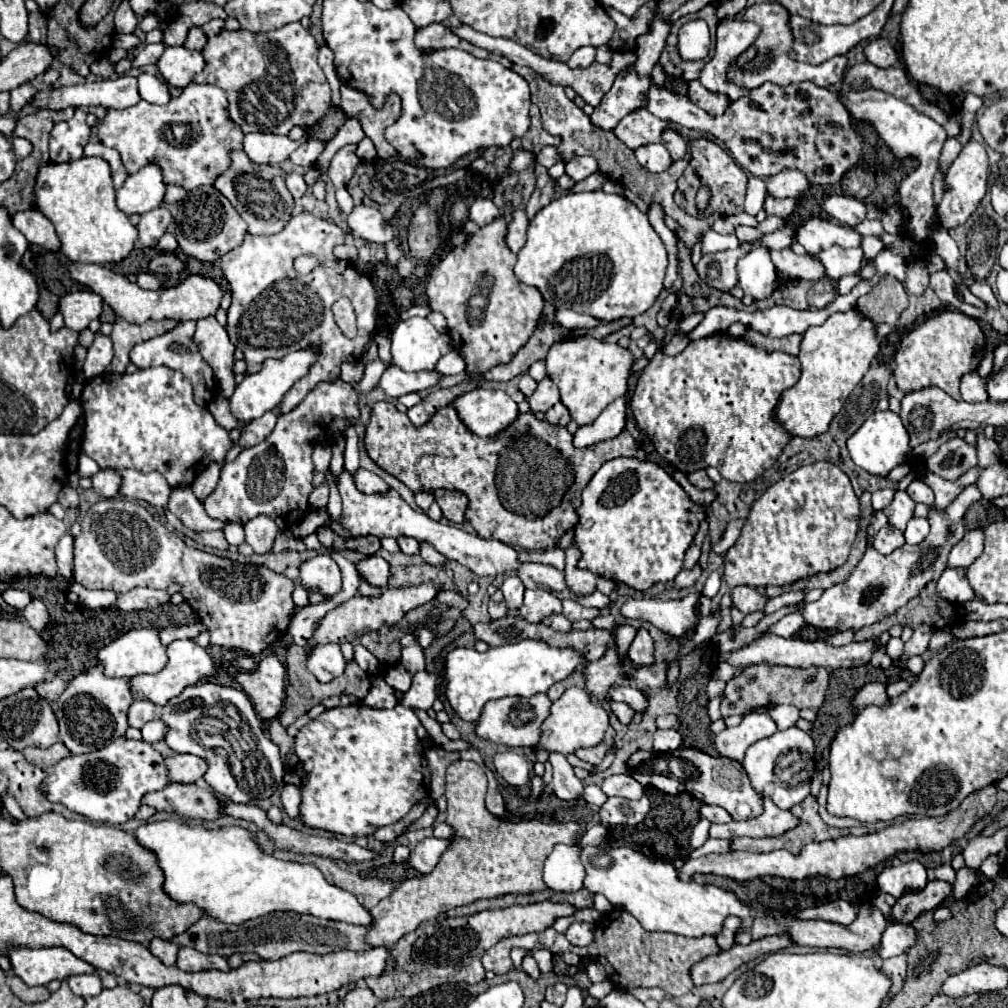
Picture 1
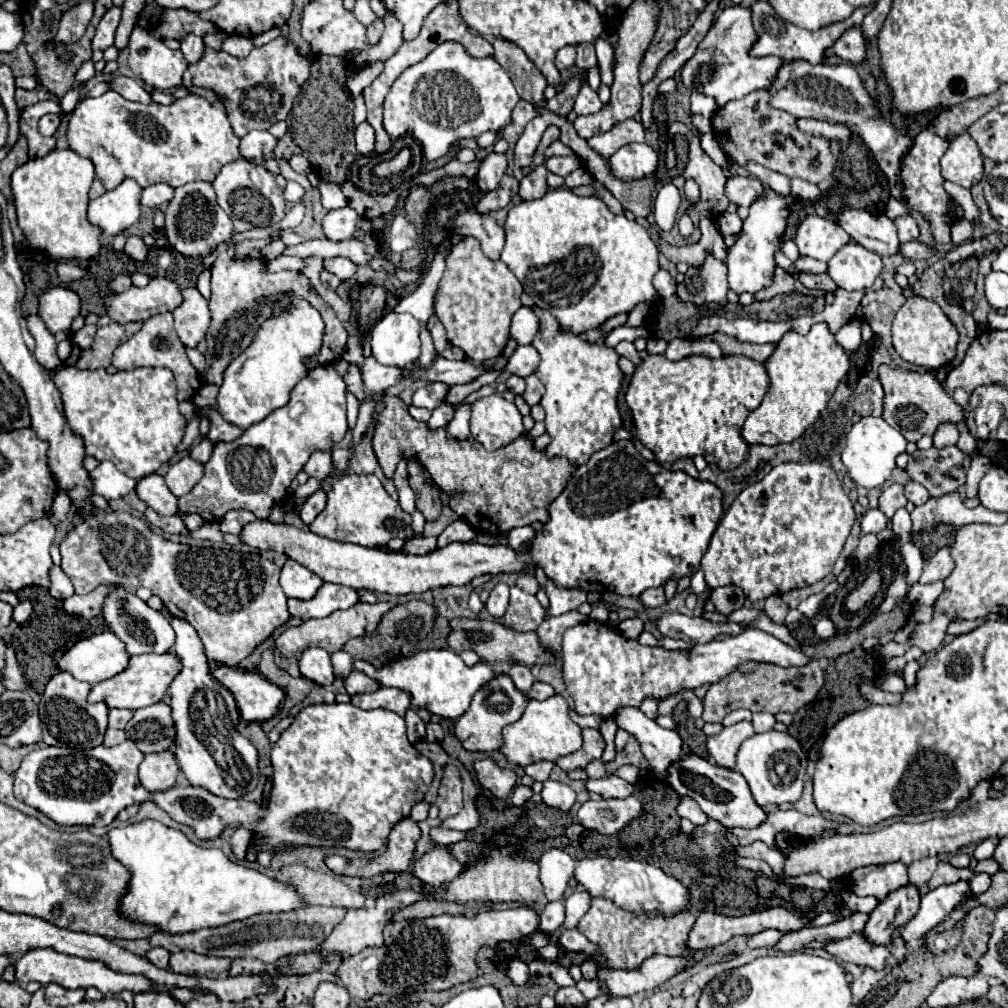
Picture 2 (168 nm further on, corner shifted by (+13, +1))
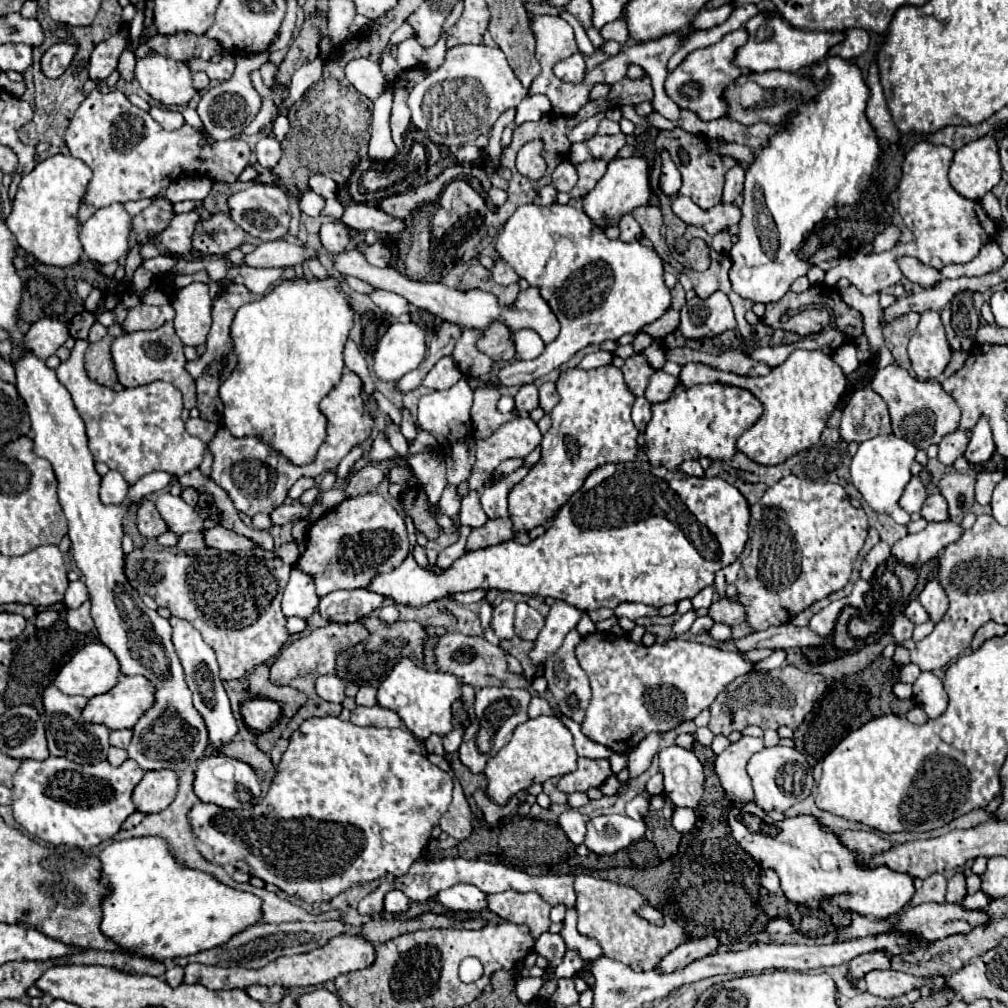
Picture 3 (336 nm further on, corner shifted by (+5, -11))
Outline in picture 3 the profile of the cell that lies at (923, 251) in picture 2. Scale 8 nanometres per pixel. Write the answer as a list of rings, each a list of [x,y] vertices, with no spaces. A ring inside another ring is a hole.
[[[991,242],[987,244],[975,260],[967,262],[967,264],[949,264],[941,270],[943,278],[961,278],[961,276],[983,276],[985,272],[995,272],[997,268],[1001,268],[1001,264],[1005,264],[1005,254],[1001,252],[1001,248]]]

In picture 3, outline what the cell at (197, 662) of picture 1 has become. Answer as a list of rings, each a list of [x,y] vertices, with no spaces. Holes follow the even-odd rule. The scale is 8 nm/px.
[[[119,676],[117,684],[109,692],[89,698],[87,706],[81,712],[81,720],[91,724],[103,724],[109,730],[133,728],[139,716],[153,704],[153,700],[155,700],[155,688],[145,676]]]

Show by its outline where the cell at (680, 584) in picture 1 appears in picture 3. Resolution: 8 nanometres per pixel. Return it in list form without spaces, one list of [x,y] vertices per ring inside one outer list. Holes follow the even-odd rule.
[[[619,604],[615,608],[615,616],[627,616],[629,620],[637,620],[641,616],[657,616],[659,610],[655,606],[645,606],[645,604]]]

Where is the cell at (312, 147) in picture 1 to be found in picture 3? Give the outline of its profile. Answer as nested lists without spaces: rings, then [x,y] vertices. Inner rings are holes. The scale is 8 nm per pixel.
[[[313,174],[309,178],[309,186],[313,192],[317,192],[319,196],[323,198],[335,198],[335,192],[337,192],[337,184],[333,178],[329,176],[323,176],[323,174]]]

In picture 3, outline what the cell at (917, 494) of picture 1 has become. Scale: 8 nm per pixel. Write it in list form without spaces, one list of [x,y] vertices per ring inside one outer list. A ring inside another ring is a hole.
[[[931,494],[931,496],[927,496],[927,500],[925,500],[923,508],[921,508],[921,516],[927,522],[941,522],[941,520],[949,518],[947,508],[949,508],[947,500],[941,494]]]

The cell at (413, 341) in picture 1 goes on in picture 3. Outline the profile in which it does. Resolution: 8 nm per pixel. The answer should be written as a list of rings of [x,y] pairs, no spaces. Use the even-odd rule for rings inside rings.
[[[391,324],[377,344],[373,354],[373,370],[379,380],[397,382],[407,372],[415,370],[425,358],[425,332],[409,324]]]

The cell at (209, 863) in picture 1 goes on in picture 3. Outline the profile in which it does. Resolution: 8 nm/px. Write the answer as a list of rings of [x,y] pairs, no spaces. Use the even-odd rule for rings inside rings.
[[[159,836],[111,842],[99,860],[99,882],[109,890],[101,898],[101,932],[131,956],[159,962],[191,956],[225,944],[261,918],[257,896],[229,888],[209,874],[181,868]]]

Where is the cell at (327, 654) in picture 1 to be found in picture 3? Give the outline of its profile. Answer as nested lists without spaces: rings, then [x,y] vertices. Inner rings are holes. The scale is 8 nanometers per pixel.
[[[335,674],[319,676],[315,688],[317,688],[317,694],[327,702],[341,704],[345,700],[345,684]]]

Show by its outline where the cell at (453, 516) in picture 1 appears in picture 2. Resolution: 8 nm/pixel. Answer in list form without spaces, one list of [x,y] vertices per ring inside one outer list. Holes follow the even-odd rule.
[[[409,460],[407,470],[409,470],[409,484],[417,496],[417,510],[423,512],[425,520],[429,522],[437,520],[443,510],[443,500],[439,496],[439,490],[427,482],[423,474],[425,468],[421,464],[413,464],[413,460]]]

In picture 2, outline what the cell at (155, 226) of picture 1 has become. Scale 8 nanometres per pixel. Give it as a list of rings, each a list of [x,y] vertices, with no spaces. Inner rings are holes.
[[[131,234],[131,236],[127,238],[127,244],[125,244],[125,254],[127,254],[127,256],[131,256],[133,260],[145,260],[147,252],[149,252],[149,246],[145,244],[143,236]]]

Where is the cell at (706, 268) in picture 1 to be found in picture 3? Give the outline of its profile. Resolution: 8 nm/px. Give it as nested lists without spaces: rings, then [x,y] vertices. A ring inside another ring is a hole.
[[[715,292],[709,298],[691,298],[681,308],[681,334],[689,340],[713,338],[727,330],[735,330],[737,322],[729,298],[723,292]]]

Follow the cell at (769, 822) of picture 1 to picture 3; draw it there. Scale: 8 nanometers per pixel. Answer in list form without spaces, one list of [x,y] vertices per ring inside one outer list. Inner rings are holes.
[[[847,830],[847,832],[841,832],[839,838],[847,848],[851,848],[863,856],[873,856],[873,854],[885,852],[885,850],[895,846],[891,840],[885,840],[873,832],[851,832],[851,830]]]

